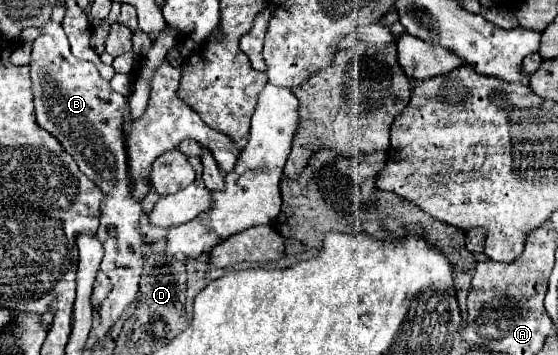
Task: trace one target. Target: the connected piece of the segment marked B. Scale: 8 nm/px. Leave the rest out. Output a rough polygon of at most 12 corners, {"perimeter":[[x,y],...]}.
{"perimeter":[[60,23],[32,41],[36,121],[104,193],[106,333],[136,299],[140,203],[128,99],[72,55]]}

